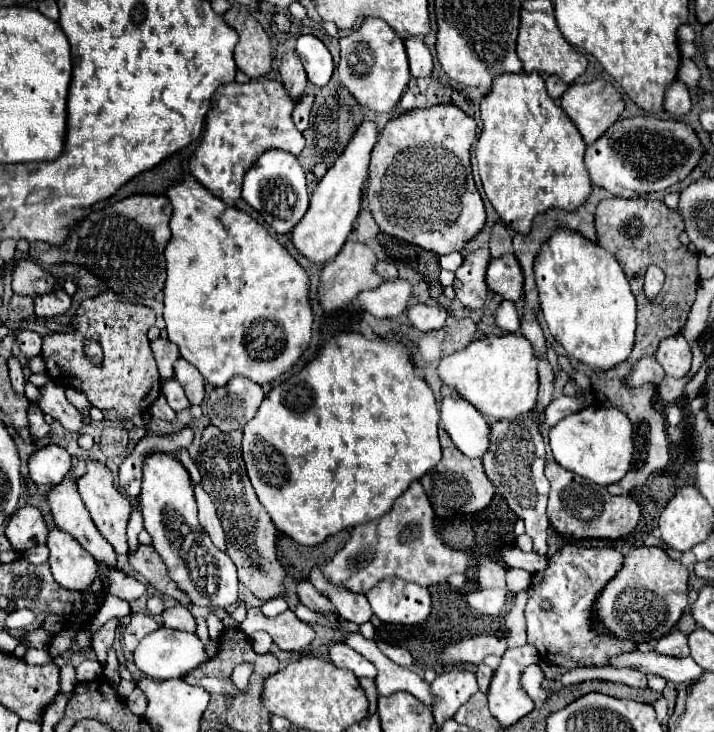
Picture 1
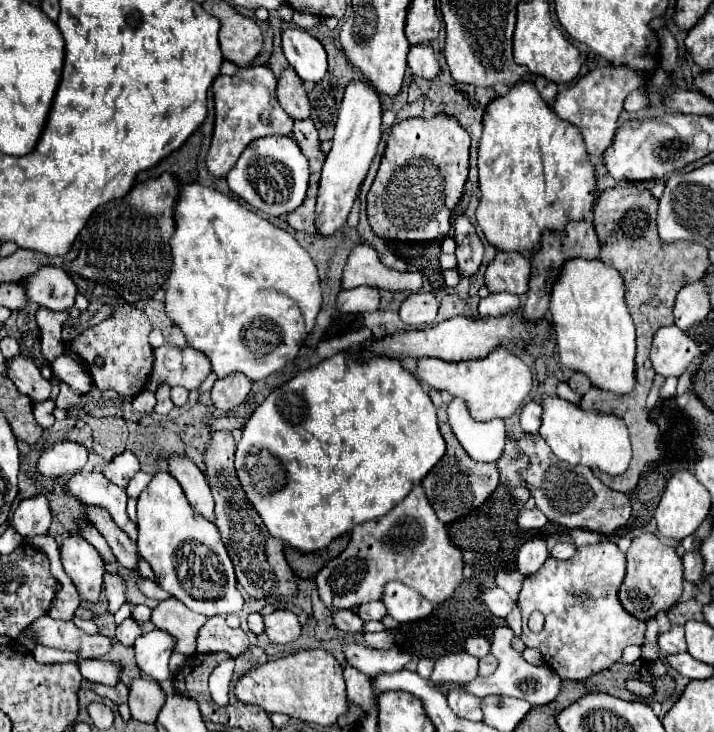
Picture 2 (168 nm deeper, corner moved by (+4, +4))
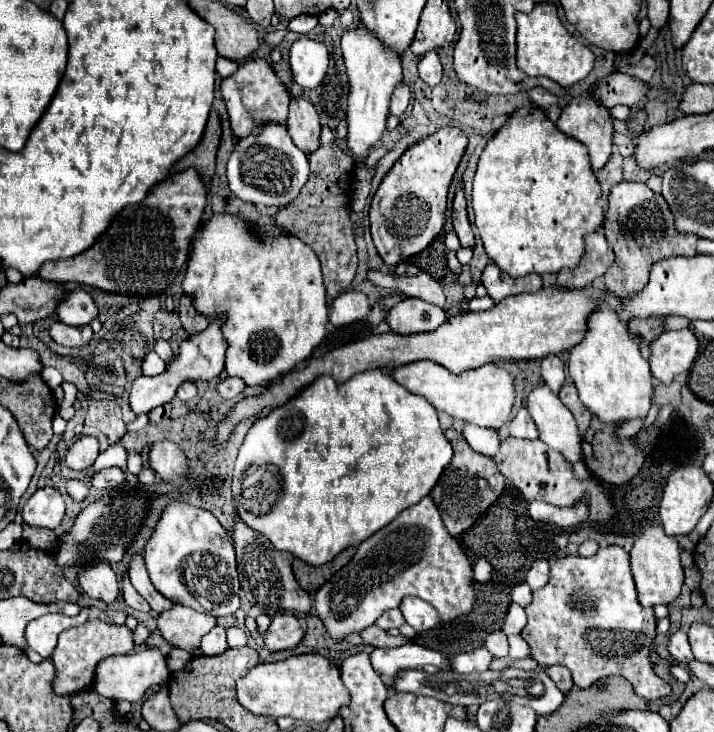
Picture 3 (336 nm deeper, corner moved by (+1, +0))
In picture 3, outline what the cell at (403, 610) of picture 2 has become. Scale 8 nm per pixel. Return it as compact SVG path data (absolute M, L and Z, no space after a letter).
M415 596L403 598L399 610L403 612L405 622L411 624L417 632L425 632L425 630L433 628L439 622L437 610L431 604L423 602L421 598L415 598Z

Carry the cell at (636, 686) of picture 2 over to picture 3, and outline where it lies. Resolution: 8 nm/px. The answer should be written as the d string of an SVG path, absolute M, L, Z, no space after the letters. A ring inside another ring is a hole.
M621 546L599 548L595 556L557 558L549 570L547 586L533 590L533 602L525 606L527 626L521 636L531 648L531 656L541 666L561 664L571 670L573 684L589 688L605 676L623 676L645 700L671 694L671 686L653 674L649 648L655 638L655 616L651 608L641 608L631 576L629 554ZM619 632L635 638L599 638L599 634Z

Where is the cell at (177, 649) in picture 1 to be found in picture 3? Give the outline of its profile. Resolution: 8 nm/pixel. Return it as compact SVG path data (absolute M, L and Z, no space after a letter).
M147 648L137 654L127 656L109 656L95 668L95 680L93 689L100 695L111 700L129 700L137 702L143 698L145 690L151 686L161 686L169 680L169 668L165 662L165 656L159 648Z

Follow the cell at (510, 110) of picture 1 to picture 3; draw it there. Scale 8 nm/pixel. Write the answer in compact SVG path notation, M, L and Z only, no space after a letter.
M531 106L527 110L527 114L521 114L521 112L513 112L507 122L497 130L497 134L487 142L481 158L479 158L479 166L477 166L477 174L475 174L475 180L473 180L473 210L475 210L475 226L479 230L479 236L483 240L483 246L485 246L485 252L487 256L503 270L507 272L509 276L525 276L525 274L545 274L545 272L559 272L561 268L571 268L575 266L575 262L579 262L581 254L583 254L583 236L589 234L589 232L595 232L599 228L599 224L603 222L603 208L597 204L601 196L601 186L595 178L595 172L589 164L589 158L587 158L587 146L579 144L577 140L573 140L571 136L565 136L549 118L547 114L537 108L537 106Z

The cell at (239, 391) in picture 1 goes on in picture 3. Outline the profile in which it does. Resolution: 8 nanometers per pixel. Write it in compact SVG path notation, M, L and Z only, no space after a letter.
M225 378L223 382L219 382L217 392L221 394L223 400L233 400L233 398L237 398L239 394L243 394L245 386L247 386L247 384L245 384L241 378Z

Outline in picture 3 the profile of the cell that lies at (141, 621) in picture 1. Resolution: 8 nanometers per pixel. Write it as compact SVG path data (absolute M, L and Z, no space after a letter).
M89 620L77 628L69 628L59 634L57 648L53 652L53 662L57 668L57 678L55 678L55 690L59 694L77 694L79 690L91 688L93 682L93 670L95 666L115 654L129 654L133 652L135 642L133 642L133 630L127 626L117 626L117 624L107 624L101 620Z

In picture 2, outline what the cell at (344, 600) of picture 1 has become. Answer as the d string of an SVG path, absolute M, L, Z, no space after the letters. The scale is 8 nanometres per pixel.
M370 602L358 608L358 616L362 620L382 620L388 612L384 610L384 602Z

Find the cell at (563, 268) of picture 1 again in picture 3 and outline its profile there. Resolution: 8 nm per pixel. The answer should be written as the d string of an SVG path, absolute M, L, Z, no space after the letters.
M603 300L597 310L587 318L587 332L583 340L569 350L569 376L573 378L581 402L603 422L625 422L631 418L647 416L651 408L653 394L653 376L649 362L639 354L639 344L629 334L625 322L619 322L619 316Z

